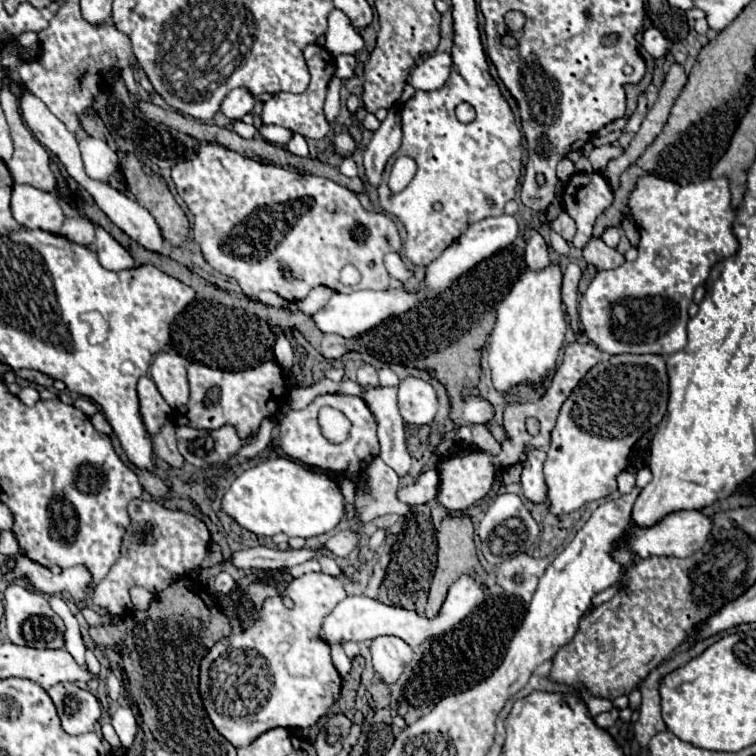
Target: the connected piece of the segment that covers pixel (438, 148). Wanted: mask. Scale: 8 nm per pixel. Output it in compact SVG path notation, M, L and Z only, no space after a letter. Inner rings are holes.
M449 77L441 89L435 91L415 91L415 95L403 105L401 127L403 127L403 143L401 149L387 161L383 181L379 187L379 203L381 207L395 215L403 227L407 229L407 241L403 245L403 255L417 267L427 267L449 243L453 243L471 223L477 223L485 217L503 215L503 207L517 193L519 177L521 177L521 131L515 125L513 111L509 103L503 99L499 87L489 83L489 87L481 87L475 83L465 83L461 77ZM467 101L475 109L475 119L471 123L461 123L455 117L455 107ZM401 155L415 159L417 173L411 183L397 195L391 195L387 179L393 167L393 161ZM433 203L441 203L441 211L433 211Z

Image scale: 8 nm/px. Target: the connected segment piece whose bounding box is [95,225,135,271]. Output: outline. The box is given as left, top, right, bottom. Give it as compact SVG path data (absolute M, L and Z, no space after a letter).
M95 225L95 251L99 263L109 271L123 271L135 267L133 257L99 225Z

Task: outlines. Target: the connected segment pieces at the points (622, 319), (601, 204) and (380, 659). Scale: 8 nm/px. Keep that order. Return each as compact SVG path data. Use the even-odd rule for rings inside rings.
M643 175L637 179L635 189L627 201L629 215L635 221L641 241L637 245L637 259L625 261L623 265L599 271L589 283L587 291L579 301L579 317L585 329L585 335L605 353L633 353L633 355L661 355L669 357L681 351L687 343L687 309L693 301L693 291L699 285L705 285L709 271L715 263L731 257L739 249L739 241L733 235L733 221L737 211L731 205L729 179L705 179L701 183L679 185L675 181L661 179L657 175ZM661 257L661 265L655 261Z
M575 173L563 193L565 211L577 223L577 235L573 245L585 247L591 237L595 219L611 205L613 193L601 173Z
M375 637L371 641L369 649L371 649L371 665L373 665L375 671L381 673L381 677L383 677L385 683L395 683L399 679L399 675L403 673L405 665L413 657L413 649L403 639L399 639L399 637Z

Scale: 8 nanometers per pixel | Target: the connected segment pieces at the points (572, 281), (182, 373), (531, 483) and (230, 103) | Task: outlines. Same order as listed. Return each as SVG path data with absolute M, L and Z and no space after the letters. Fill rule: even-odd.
M569 263L563 273L563 303L567 305L567 313L571 315L571 325L575 335L579 335L577 329L577 285L581 279L581 269L575 263Z
M175 351L160 352L151 365L151 379L161 391L163 399L173 407L181 407L189 399L187 385L187 361Z
M529 449L525 453L523 473L521 473L521 487L529 501L533 503L545 503L547 499L547 487L543 479L543 463L545 463L545 451L543 449Z
M233 89L225 97L225 101L221 105L221 111L229 119L241 119L243 115L251 113L253 105L255 105L255 99L253 99L253 95L249 95L249 91L245 91L245 89Z

